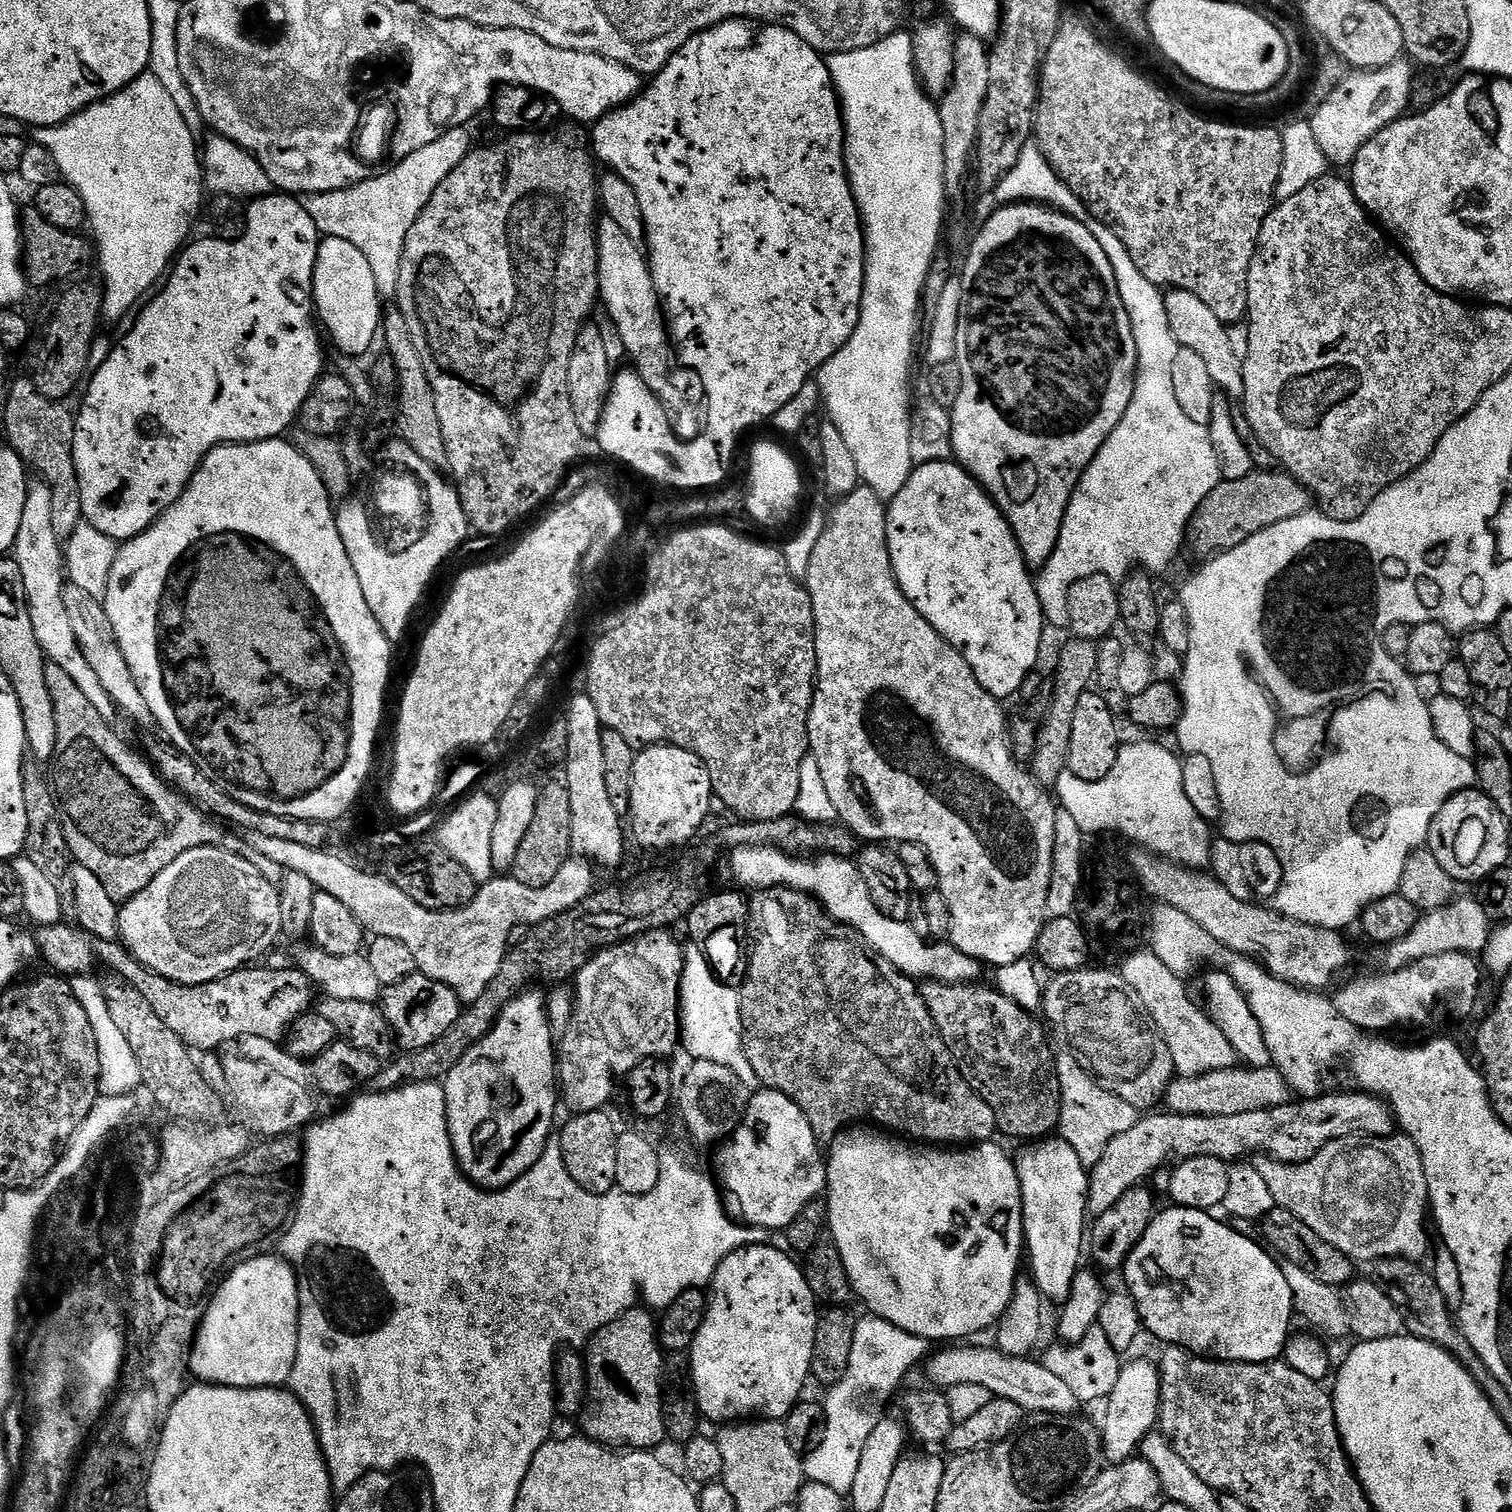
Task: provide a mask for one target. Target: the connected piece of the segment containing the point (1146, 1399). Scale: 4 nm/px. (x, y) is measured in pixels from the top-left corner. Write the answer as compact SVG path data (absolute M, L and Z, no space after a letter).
M1148 1360L1125 1363L1118 1374L1118 1382L1106 1399L1108 1409L1102 1424L1104 1459L1109 1465L1125 1464L1137 1455L1141 1442L1157 1427L1160 1415L1160 1369Z

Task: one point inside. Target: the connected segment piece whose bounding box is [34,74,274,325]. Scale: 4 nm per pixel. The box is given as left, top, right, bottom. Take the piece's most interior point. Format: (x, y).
(133, 160)

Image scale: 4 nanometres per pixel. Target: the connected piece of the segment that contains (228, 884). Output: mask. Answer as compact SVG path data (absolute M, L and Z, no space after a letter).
M210 847L195 848L182 854L182 858L174 858L146 890L124 901L118 940L142 966L154 970L154 974L179 984L205 984L259 961L256 959L270 951L272 943L284 931L277 885L267 881L240 854Z

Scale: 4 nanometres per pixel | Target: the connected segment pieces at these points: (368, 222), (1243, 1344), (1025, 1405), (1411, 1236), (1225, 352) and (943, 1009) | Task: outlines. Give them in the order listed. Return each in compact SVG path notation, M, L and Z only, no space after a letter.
M462 127L443 132L434 142L422 146L422 150L414 150L410 158L366 182L358 182L342 190L310 192L299 197L306 214L314 218L314 226L321 237L333 236L343 238L345 242L354 242L354 246L366 254L366 262L370 262L370 270L374 270L374 282L381 297L396 295L402 250L406 246L410 226L414 226L434 190L442 186L446 174L450 174L450 170L454 170L454 166L458 166L458 162L462 162L462 158L472 151L474 141L468 131L467 127Z
M1168 1206L1165 1212L1157 1211L1146 1234L1142 1234L1142 1242L1134 1246L1122 1269L1128 1283L1126 1291L1138 1306L1143 1327L1165 1340L1165 1345L1207 1354L1211 1359L1227 1360L1229 1364L1279 1361L1294 1328L1290 1282L1286 1282L1284 1269L1279 1263L1276 1265L1277 1257L1263 1243L1235 1232L1212 1216L1215 1215L1199 1212L1197 1208Z
M964 1346L941 1347L944 1349L936 1354L934 1352L923 1365L929 1382L933 1384L929 1385L933 1389L947 1390L963 1385L982 1386L995 1399L1014 1402L1014 1406L1018 1406L1025 1414L1045 1412L1055 1416L1075 1416L1081 1411L1082 1404L1074 1396L1070 1387L1066 1386L1053 1371L1047 1370L1039 1359L1007 1356L992 1346L989 1348L960 1347Z
M1393 1134L1338 1138L1318 1150L1314 1158L1301 1164L1283 1164L1281 1160L1261 1155L1254 1165L1273 1195L1276 1207L1290 1210L1290 1214L1302 1218L1302 1222L1306 1222L1306 1226L1310 1226L1318 1238L1330 1242L1330 1246L1342 1250L1342 1254L1354 1262L1375 1262L1390 1258L1420 1262L1427 1254L1428 1232L1423 1222L1416 1220L1416 1216L1423 1212L1425 1215L1429 1211L1428 1183L1422 1154L1409 1136Z
M1181 288L1171 289L1164 297L1164 305L1166 318L1170 318L1170 330L1180 346L1194 350L1194 354L1202 354L1202 362L1206 362L1206 367L1210 369L1210 378L1229 397L1243 397L1244 365L1234 355L1234 350L1230 350L1228 328L1220 321L1218 314L1214 314L1214 310L1210 310L1198 294L1190 294Z
M926 980L919 985L919 989L921 999L930 1010L930 1018L934 1018L934 1026L952 1051L961 1074L988 1103L990 1110L994 1110L999 1131L1016 1140L1024 1140L1020 1142L1035 1142L1055 1133L1060 1123L1060 1083L1056 1073L1057 1053L1052 1052L1048 1045L1050 1036L1045 1025L1021 1004L995 987L987 988L984 982L943 984L937 980Z

